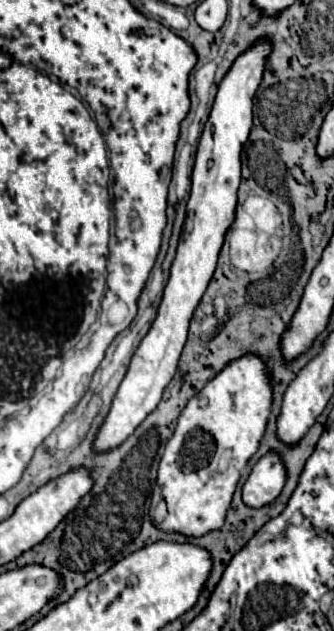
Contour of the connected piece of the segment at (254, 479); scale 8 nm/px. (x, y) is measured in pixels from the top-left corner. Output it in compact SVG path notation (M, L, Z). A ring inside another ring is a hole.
M268 451L250 471L242 499L248 507L264 507L272 503L286 483L286 467L278 451Z

